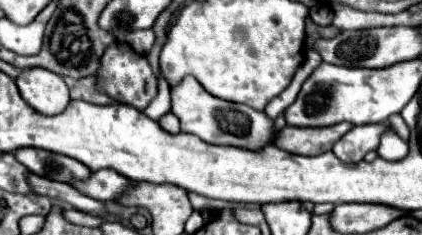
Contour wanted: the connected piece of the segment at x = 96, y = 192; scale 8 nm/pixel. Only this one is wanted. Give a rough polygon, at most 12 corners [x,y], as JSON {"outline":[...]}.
{"outline":[[111,169],[70,185],[93,199],[115,201],[131,181]]}

